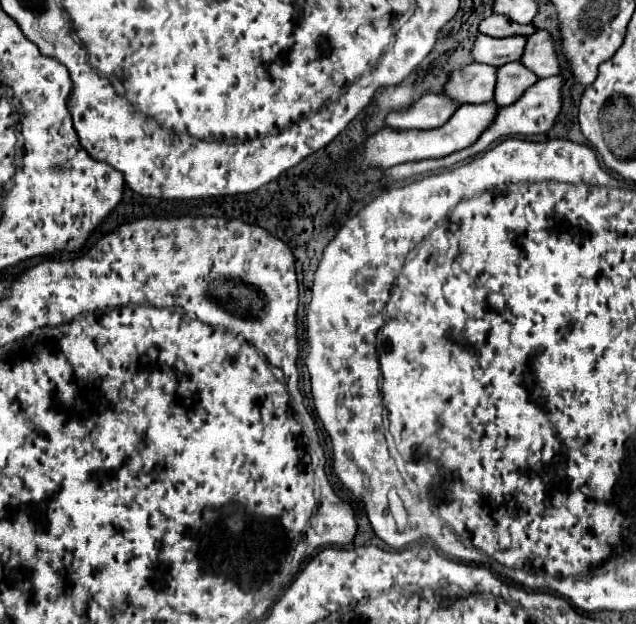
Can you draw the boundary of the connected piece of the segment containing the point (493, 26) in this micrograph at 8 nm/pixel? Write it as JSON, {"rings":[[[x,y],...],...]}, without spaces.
{"rings":[[[489,16],[481,20],[479,32],[493,36],[493,38],[507,38],[507,36],[529,36],[535,32],[533,24],[517,24],[507,20],[505,16]]]}

